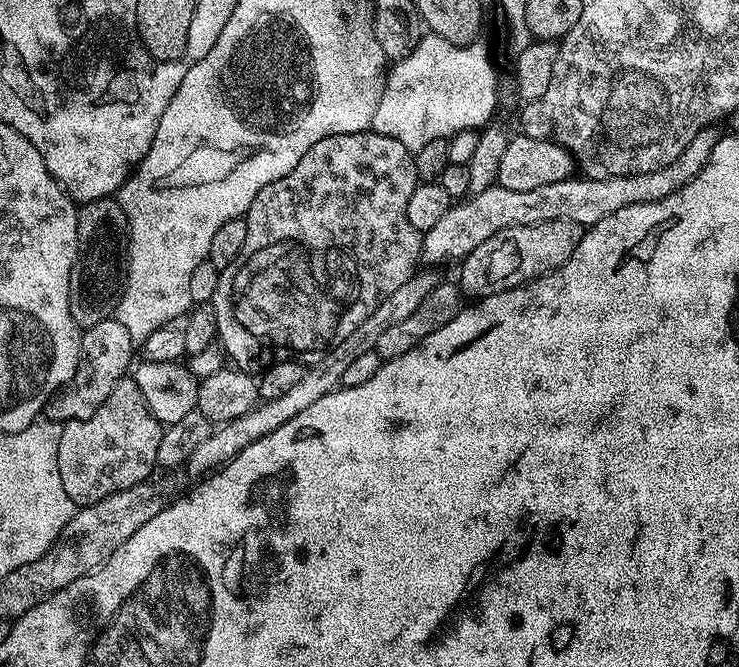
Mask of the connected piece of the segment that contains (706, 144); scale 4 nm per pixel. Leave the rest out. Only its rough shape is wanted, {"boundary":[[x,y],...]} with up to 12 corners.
{"boundary":[[709,126],[646,174],[493,186],[423,233],[423,263],[463,259],[514,226],[591,226],[682,190],[718,139]]}

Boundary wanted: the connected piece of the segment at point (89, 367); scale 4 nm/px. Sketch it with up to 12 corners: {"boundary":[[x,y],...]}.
{"boundary":[[115,318],[83,329],[76,373],[44,405],[49,420],[88,420],[133,367]]}

